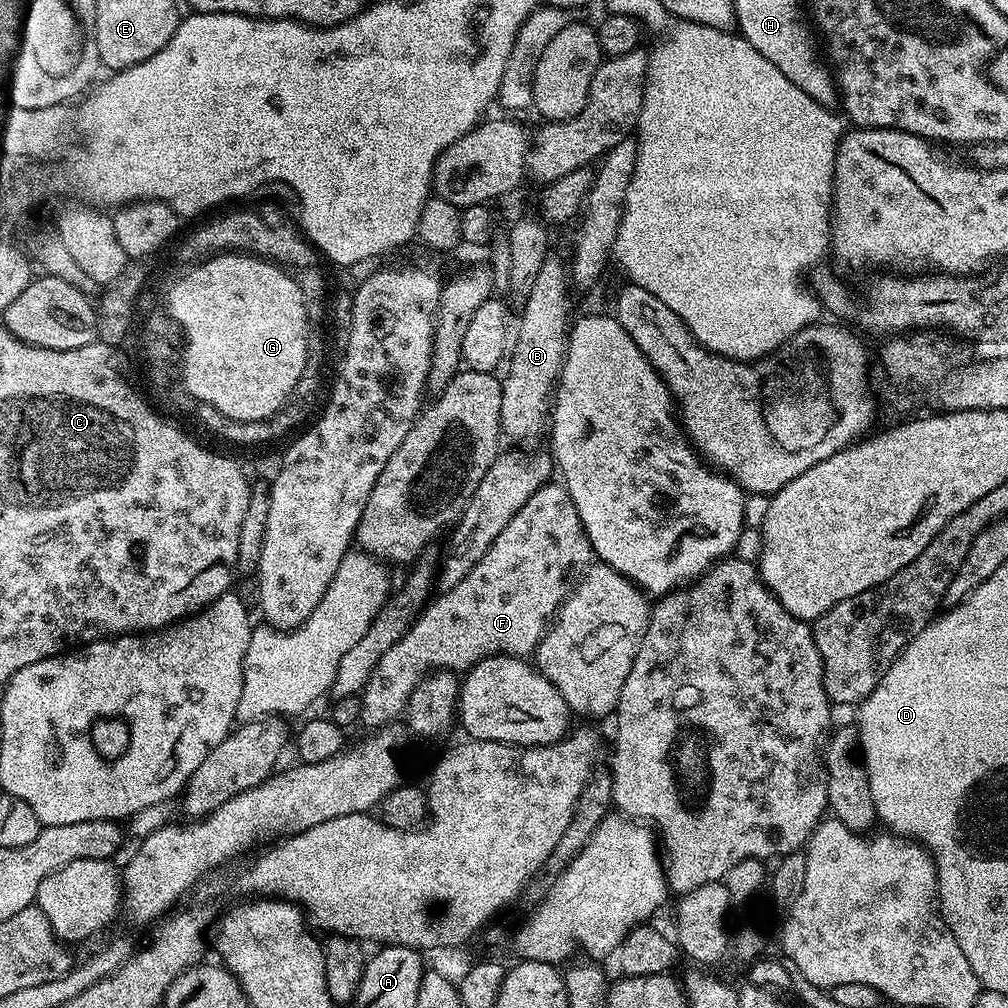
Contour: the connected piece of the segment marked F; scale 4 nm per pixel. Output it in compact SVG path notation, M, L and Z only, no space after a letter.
M549 482L541 486L506 522L506 530L494 538L490 550L482 554L478 566L458 582L458 586L441 591L413 619L411 626L382 654L378 666L370 674L368 685L362 693L362 714L360 724L363 727L380 730L391 725L405 715L408 699L420 685L425 676L437 670L467 670L487 656L518 656L528 658L533 655L538 642L548 631L556 611L564 604L568 593L593 563L592 543L588 540L586 530L578 518L578 510L574 510L574 502L564 489L563 483Z

